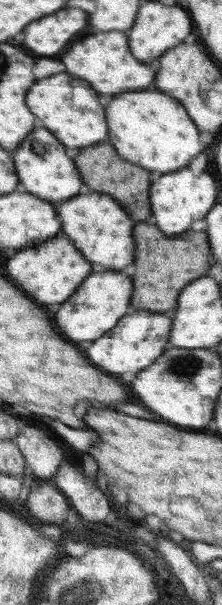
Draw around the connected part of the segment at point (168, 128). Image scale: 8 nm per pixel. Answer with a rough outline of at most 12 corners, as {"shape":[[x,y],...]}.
{"shape":[[163,91],[105,101],[123,159],[167,174],[203,149],[183,103]]}

